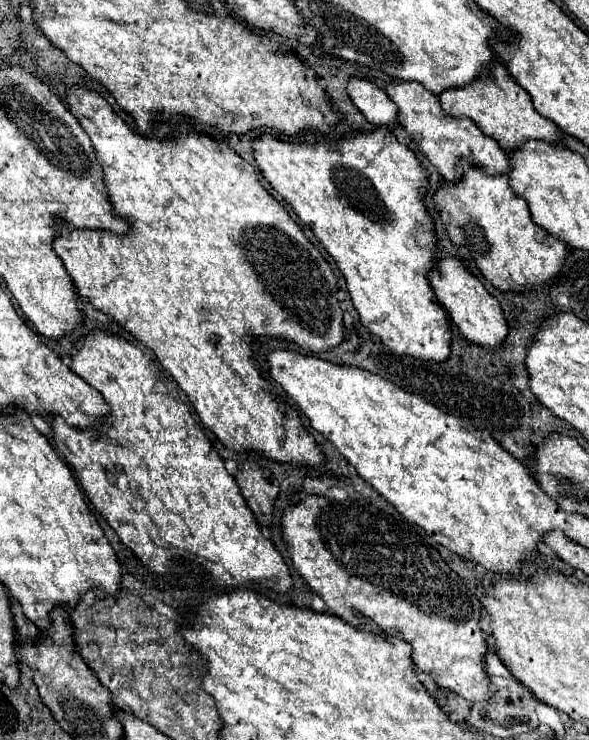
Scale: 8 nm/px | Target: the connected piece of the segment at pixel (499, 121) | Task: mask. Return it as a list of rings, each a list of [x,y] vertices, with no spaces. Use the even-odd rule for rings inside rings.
[[[495,62],[489,70],[489,74],[473,80],[465,88],[451,88],[439,94],[441,108],[449,116],[467,116],[477,122],[477,126],[497,140],[499,148],[503,152],[511,152],[521,148],[527,140],[543,140],[557,144],[563,140],[563,132],[547,118],[535,112],[531,104],[531,96],[517,86],[517,82],[507,74],[507,68],[499,62]]]

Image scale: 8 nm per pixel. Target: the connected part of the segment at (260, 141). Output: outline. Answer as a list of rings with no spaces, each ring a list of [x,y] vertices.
[[[379,126],[367,134],[351,134],[339,140],[337,146],[289,144],[265,134],[253,140],[253,148],[263,176],[337,262],[361,324],[395,356],[445,362],[451,354],[451,322],[429,284],[429,272],[437,264],[439,248],[435,222],[423,202],[429,176],[417,156],[387,126]]]

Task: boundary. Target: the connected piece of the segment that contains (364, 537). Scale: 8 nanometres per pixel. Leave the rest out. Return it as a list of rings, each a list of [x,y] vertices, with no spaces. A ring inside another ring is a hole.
[[[309,496],[305,502],[285,510],[283,538],[295,570],[325,600],[331,614],[353,626],[361,626],[359,616],[373,620],[381,632],[409,642],[415,654],[415,668],[429,674],[439,686],[473,702],[491,698],[485,670],[487,642],[481,628],[485,616],[481,604],[483,576],[477,570],[469,570],[463,558],[437,544],[403,516],[373,508],[365,500],[345,500],[341,506],[341,502],[335,504],[335,500],[323,496]]]

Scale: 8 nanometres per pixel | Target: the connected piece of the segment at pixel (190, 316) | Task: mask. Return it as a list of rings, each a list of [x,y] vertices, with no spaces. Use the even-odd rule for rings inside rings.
[[[71,88],[67,94],[67,108],[71,114],[79,120],[81,128],[89,134],[97,160],[105,170],[105,184],[111,196],[111,204],[117,210],[119,216],[123,216],[131,230],[125,236],[111,234],[111,232],[83,232],[83,230],[71,230],[69,234],[59,236],[53,242],[55,252],[63,260],[69,276],[73,278],[79,294],[91,302],[93,308],[101,310],[103,314],[111,316],[117,324],[121,324],[135,340],[151,348],[159,360],[159,364],[175,378],[179,388],[189,396],[195,412],[203,420],[203,424],[219,438],[219,442],[235,452],[257,452],[259,456],[279,462],[279,464],[303,464],[303,466],[317,466],[323,464],[327,458],[317,446],[315,438],[305,430],[301,422],[287,422],[285,412],[279,410],[279,402],[273,398],[269,390],[265,390],[265,378],[259,372],[259,364],[251,350],[251,340],[269,336],[269,338],[283,338],[289,342],[295,342],[297,346],[305,348],[307,352],[325,352],[335,346],[339,346],[345,340],[345,326],[343,326],[343,310],[337,300],[337,278],[329,266],[329,262],[321,256],[321,252],[305,238],[299,224],[293,222],[293,218],[287,214],[287,210],[261,186],[257,180],[255,168],[245,162],[237,152],[233,152],[227,144],[219,144],[209,136],[189,132],[189,126],[181,126],[179,134],[171,140],[157,140],[157,138],[143,138],[135,134],[113,110],[111,106],[97,94],[83,88]]]

